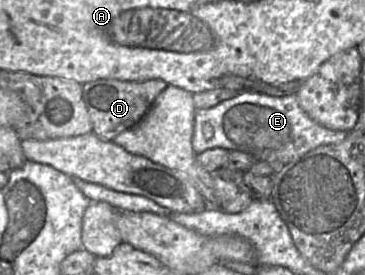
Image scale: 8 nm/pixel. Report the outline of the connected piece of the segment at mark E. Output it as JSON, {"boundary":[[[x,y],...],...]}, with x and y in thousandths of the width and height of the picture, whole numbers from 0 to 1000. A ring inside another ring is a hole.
{"boundary":[[[668,335],[567,396],[537,400],[526,535],[537,560],[584,538],[658,549],[685,560],[701,585],[795,596],[836,556],[882,527],[940,513],[956,476],[899,469],[847,425],[822,389],[811,345],[770,353],[701,335]]]}

